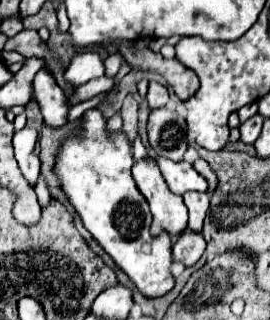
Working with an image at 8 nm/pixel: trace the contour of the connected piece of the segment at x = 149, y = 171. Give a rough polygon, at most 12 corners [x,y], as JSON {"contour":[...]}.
{"contour":[[153,159],[131,175],[153,215],[151,235],[175,241],[187,231],[187,207],[173,195]]}

